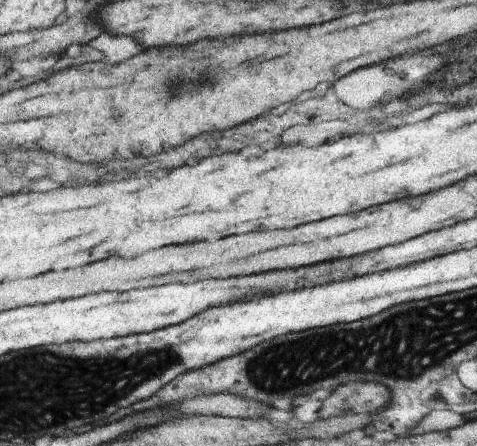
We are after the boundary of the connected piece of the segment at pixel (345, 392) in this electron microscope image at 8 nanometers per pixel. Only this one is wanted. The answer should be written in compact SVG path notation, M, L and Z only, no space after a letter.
M350 382L335 388L325 400L321 400L318 408L321 420L343 416L343 414L363 414L363 412L375 412L383 409L389 400L389 388L383 384L371 384L371 382Z

